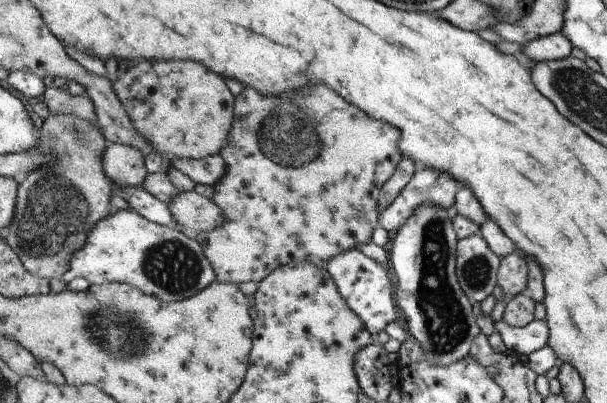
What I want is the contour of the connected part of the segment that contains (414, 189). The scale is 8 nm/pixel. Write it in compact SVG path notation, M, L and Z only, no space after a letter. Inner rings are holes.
M430 168L414 172L408 185L382 210L381 226L392 235L406 225L412 213L422 204L448 209L454 205L460 187L460 183L448 173Z

